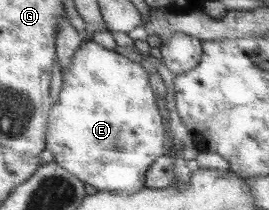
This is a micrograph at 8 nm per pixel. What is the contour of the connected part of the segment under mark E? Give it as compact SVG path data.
M84 40L75 52L72 61L70 61L69 69L63 73L63 85L59 94L58 104L52 105L50 110L48 126L46 129L46 149L54 153L54 161L56 161L63 169L71 172L76 178L82 180L86 184L91 184L98 191L110 191L115 193L132 194L142 190L145 186L145 172L154 164L154 161L164 155L165 130L162 125L162 116L158 109L158 105L152 93L152 87L149 83L148 71L136 62L132 62L114 50L106 49L93 40Z

